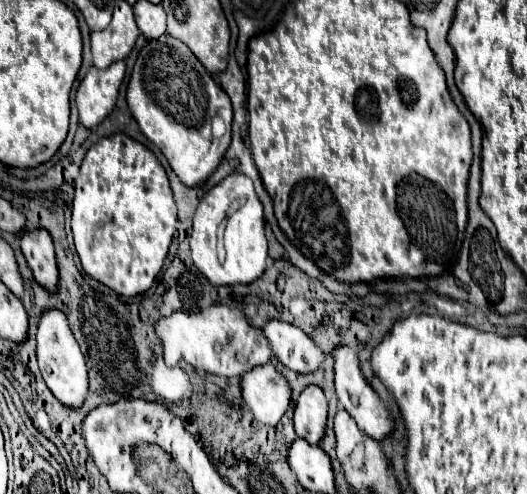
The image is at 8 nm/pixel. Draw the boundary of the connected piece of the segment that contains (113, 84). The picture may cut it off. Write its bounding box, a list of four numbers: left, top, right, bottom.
[76,61,126,129]

